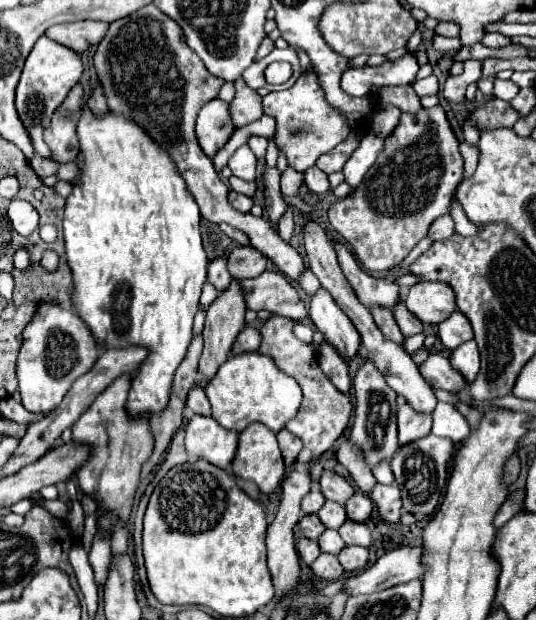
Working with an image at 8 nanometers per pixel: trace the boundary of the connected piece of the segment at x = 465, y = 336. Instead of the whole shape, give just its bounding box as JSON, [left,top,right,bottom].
[438,311,472,349]

